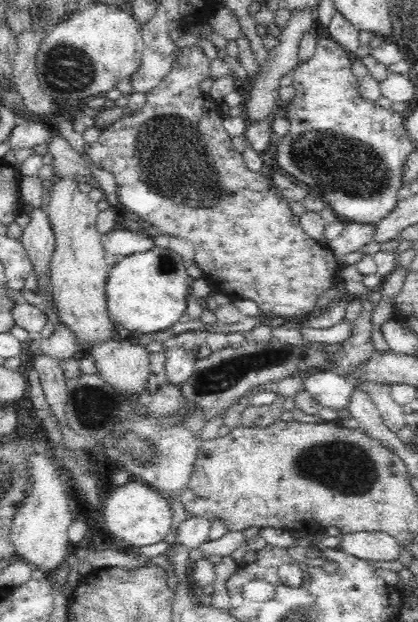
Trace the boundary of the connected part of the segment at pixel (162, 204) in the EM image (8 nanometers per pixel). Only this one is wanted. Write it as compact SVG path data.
M196 44L192 47L184 47L177 49L174 54L174 60L168 75L162 79L162 83L158 87L154 87L152 91L146 94L146 103L130 117L123 116L118 121L114 121L110 127L104 129L100 133L98 140L92 143L84 144L84 153L92 159L92 163L114 174L116 184L118 184L118 198L120 203L120 212L132 212L139 215L143 221L149 221L152 225L149 229L142 229L138 233L146 238L158 235L158 233L174 235L174 237L182 237L192 242L195 251L195 263L203 271L205 280L212 286L212 291L222 293L231 300L251 299L257 303L261 313L267 317L284 317L284 318L301 318L308 313L315 313L314 309L318 297L322 296L322 292L332 287L334 277L339 271L336 256L332 254L332 250L324 244L320 244L318 240L311 238L300 225L300 216L294 215L290 210L290 205L286 200L281 198L277 193L276 187L272 181L263 177L260 172L254 173L248 169L242 160L242 154L235 150L230 143L233 138L223 129L223 115L221 114L220 105L216 104L210 95L206 95L200 90L201 83L204 79L211 78L210 63L212 61L203 53L203 48Z

